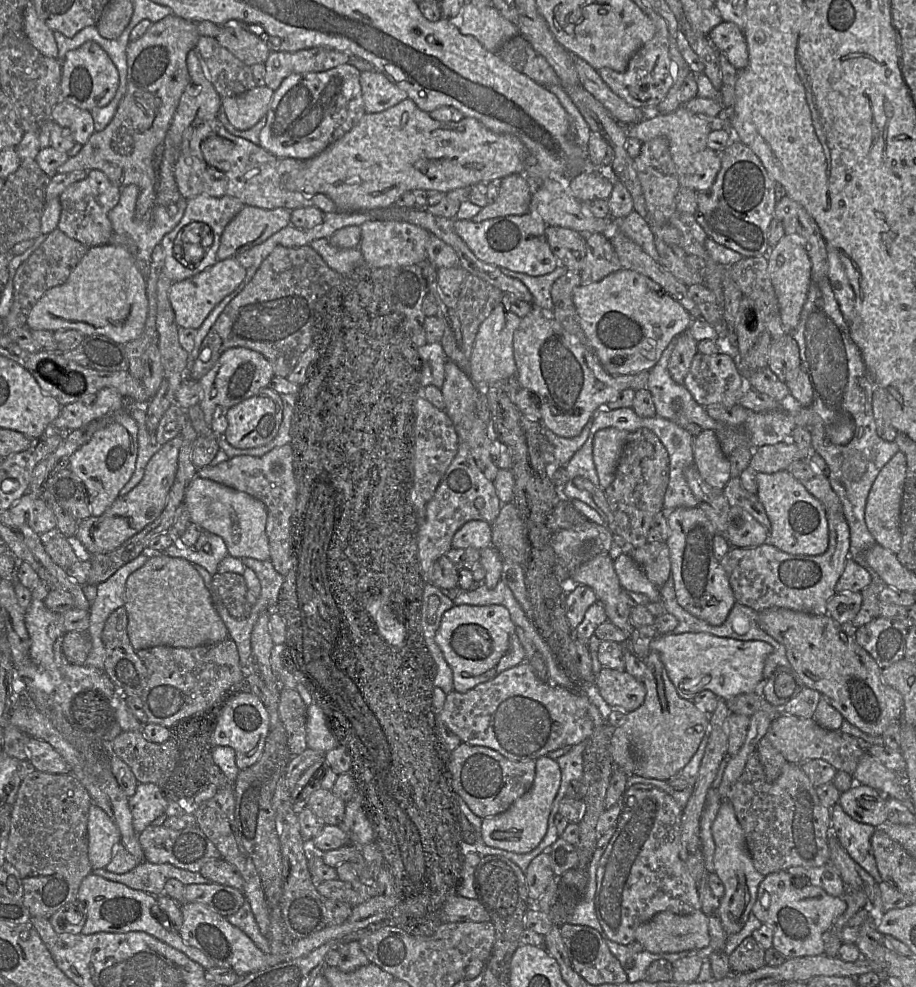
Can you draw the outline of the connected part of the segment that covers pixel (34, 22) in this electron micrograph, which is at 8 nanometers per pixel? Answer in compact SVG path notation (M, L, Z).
M32 1L24 11L24 32L30 43L44 56L58 57L53 31L38 17Z

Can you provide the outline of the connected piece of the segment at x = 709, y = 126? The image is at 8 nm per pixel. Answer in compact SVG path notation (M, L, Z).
M681 105L676 111L666 115L652 112L641 122L627 126L627 135L637 138L642 143L656 137L665 137L669 142L680 186L702 192L711 188L721 169L718 153L707 147L708 135L717 124L718 120L716 122L705 120Z

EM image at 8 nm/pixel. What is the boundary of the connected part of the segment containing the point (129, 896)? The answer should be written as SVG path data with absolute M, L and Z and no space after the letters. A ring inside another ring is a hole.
M89 874L82 880L79 886L77 900L85 906L86 920L81 934L144 931L183 952L205 970L214 966L214 963L202 951L188 945L177 931L167 929L153 916L152 907L157 904L157 897L152 894L132 889L123 883L110 881L95 874Z

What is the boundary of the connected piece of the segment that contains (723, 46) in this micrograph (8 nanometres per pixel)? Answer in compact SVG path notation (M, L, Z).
M723 21L709 32L707 38L737 71L748 65L749 55L745 37L734 23Z

